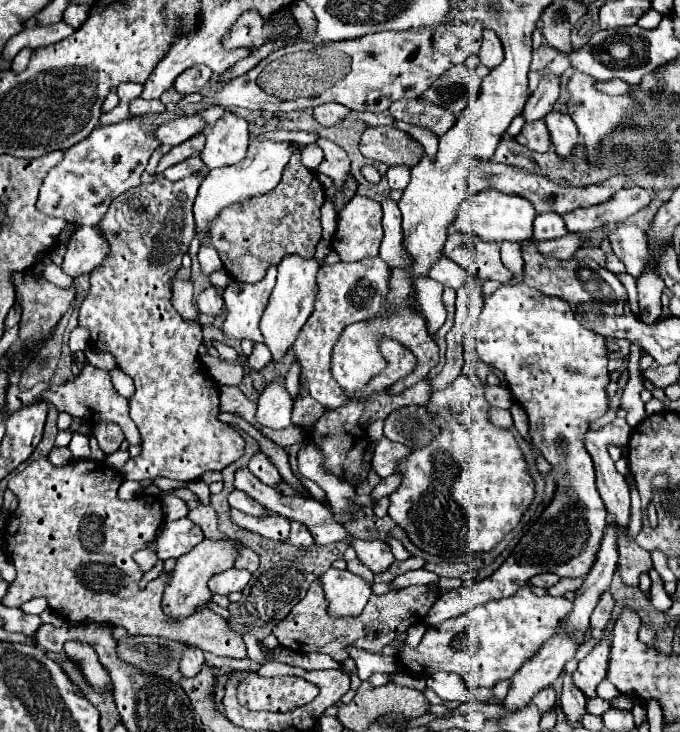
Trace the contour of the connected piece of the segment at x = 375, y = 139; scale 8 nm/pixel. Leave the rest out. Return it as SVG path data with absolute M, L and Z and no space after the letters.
M382 125L382 127L368 127L364 131L360 139L360 153L366 159L380 161L388 167L394 165L414 167L422 159L424 149L408 133Z

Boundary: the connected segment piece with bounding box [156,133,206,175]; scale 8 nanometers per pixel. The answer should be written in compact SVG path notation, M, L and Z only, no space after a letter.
M200 133L200 135L196 135L196 137L188 139L188 141L172 147L172 151L160 159L160 163L156 167L156 175L162 175L168 167L172 167L172 165L176 165L176 163L180 163L180 161L184 161L184 159L200 153L202 147L204 147L204 139L206 139L206 135Z

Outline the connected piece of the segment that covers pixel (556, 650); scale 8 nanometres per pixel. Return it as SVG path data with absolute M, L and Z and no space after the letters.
M564 635L552 637L540 649L540 653L524 663L522 669L510 679L510 691L502 701L502 707L506 711L518 711L520 707L526 707L536 691L550 687L560 677L564 665L574 657L576 647L578 645Z

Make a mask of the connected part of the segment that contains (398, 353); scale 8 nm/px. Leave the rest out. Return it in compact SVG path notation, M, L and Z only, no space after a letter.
M380 335L378 347L386 359L386 369L380 371L380 375L376 375L376 379L372 379L372 383L368 383L368 391L372 391L372 393L378 393L378 391L390 387L400 377L406 377L408 373L412 373L416 367L416 357L404 345L396 343L394 339L384 339L384 335Z

